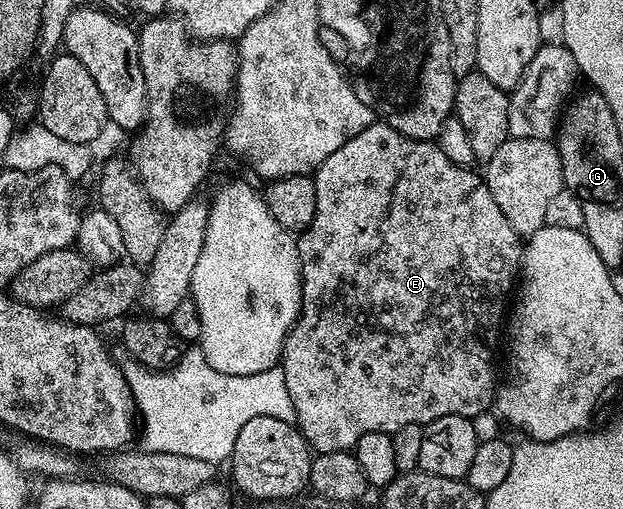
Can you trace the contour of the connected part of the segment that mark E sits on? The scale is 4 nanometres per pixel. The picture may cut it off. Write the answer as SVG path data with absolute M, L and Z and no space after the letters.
M385 121L371 123L368 129L352 137L352 141L340 145L340 149L336 149L336 153L332 153L332 157L313 172L316 217L312 217L312 225L308 225L296 239L298 259L302 262L302 311L294 322L294 328L286 335L280 366L288 385L288 397L292 397L292 405L296 409L296 426L315 452L350 451L364 433L393 433L406 425L425 425L445 415L475 417L489 407L491 410L496 399L494 346L498 339L500 343L504 331L506 298L510 295L510 286L513 283L515 286L520 275L524 243L512 225L508 225L508 217L500 213L500 205L496 205L492 193L488 193L485 178L472 172L470 167L448 161L437 142L410 139L389 127Z

